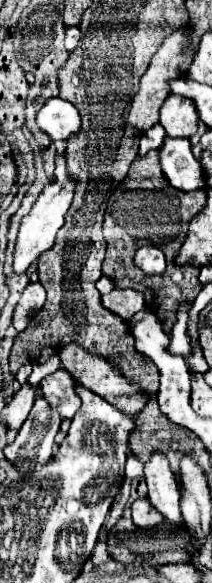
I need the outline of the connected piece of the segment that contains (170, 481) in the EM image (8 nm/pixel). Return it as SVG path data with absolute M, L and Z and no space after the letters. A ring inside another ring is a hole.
M152 452L152 460L146 462L144 468L146 482L148 482L148 498L152 506L168 520L174 524L182 522L180 514L180 492L178 492L178 482L176 474L170 470L168 458L160 456L160 452Z

